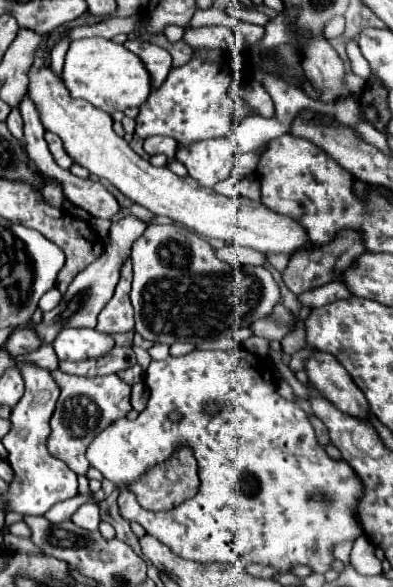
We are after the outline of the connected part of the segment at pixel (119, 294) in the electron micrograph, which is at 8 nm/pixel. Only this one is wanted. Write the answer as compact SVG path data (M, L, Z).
M127 260L120 270L120 278L113 298L109 300L109 304L101 310L101 314L97 318L95 328L99 332L101 330L103 332L127 332L127 330L133 330L135 322L133 322L133 308L131 308L131 300L129 300L132 277L132 262Z

